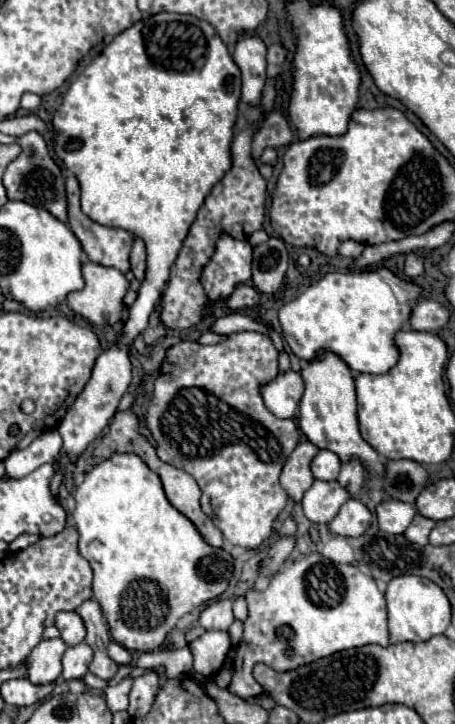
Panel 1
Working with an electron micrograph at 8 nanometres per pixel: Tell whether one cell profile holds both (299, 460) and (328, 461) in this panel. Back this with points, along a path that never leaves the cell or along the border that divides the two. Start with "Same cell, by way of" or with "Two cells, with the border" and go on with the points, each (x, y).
Two cells, with the border (316, 479), (313, 476), (313, 473), (311, 472), (311, 462), (315, 459), (315, 456), (319, 453), (320, 449)

